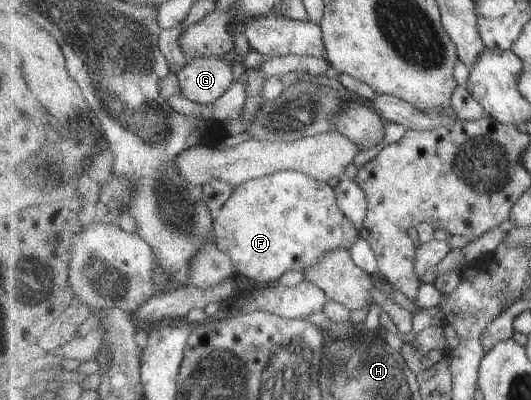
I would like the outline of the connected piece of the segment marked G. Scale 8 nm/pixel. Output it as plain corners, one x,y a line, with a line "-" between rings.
200,56
187,62
178,72
180,95
200,104
213,104
232,84
232,63
224,58

